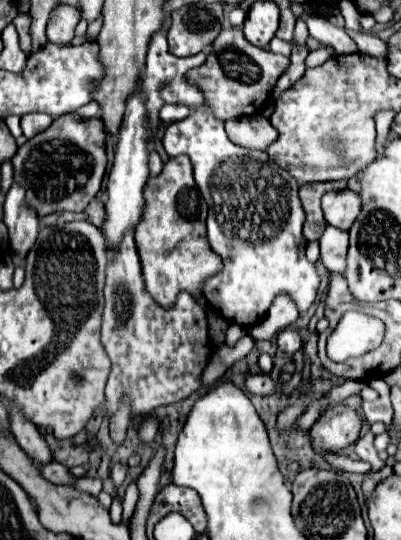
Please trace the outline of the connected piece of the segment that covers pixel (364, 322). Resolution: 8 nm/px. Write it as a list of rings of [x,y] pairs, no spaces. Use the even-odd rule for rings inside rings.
[[[342,319],[328,337],[328,357],[346,361],[376,349],[384,339],[384,323],[380,319]]]

